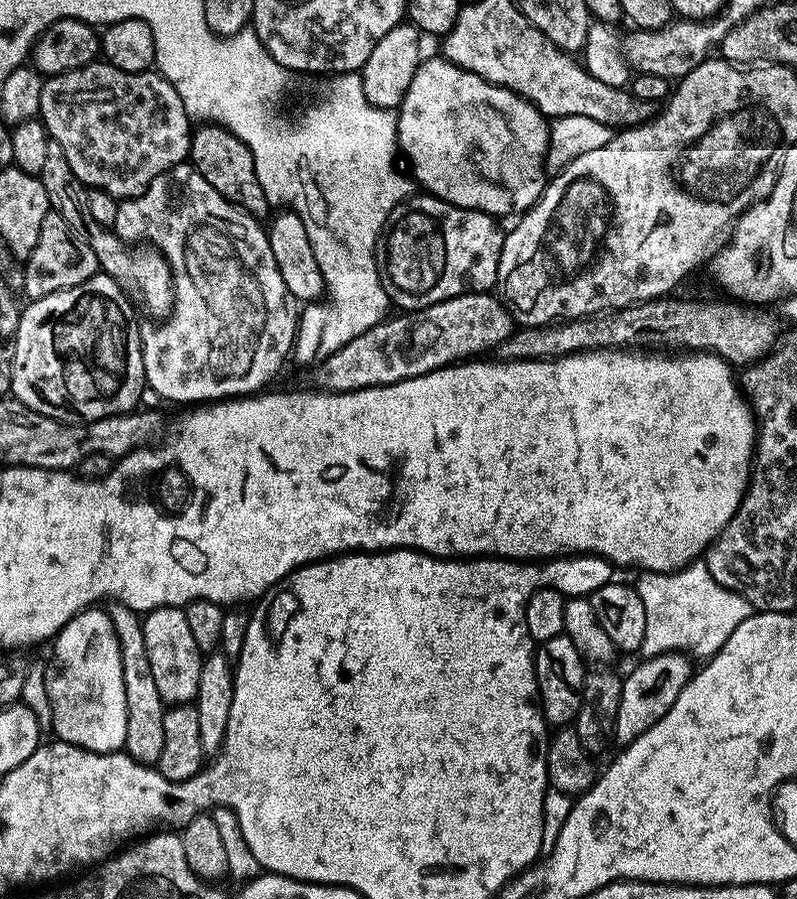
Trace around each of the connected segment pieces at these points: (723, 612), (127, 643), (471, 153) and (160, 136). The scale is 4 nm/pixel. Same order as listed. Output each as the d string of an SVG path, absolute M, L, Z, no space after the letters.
M693 562L676 572L641 571L637 576L634 587L646 609L646 638L642 638L640 652L648 658L677 650L711 658L726 638L754 614L751 602L741 592L719 584L704 562Z
M136 614L123 615L112 616L114 634L118 638L118 646L122 654L122 682L126 690L126 742L123 751L134 757L140 764L155 766L162 754L162 742L166 740L166 730L162 730L166 705L163 698L158 694L158 685L154 682L154 674L150 670L150 654L144 637L144 621Z
M437 58L437 60L421 59L416 68L414 78L404 95L404 101L400 103L397 120L397 142L399 151L408 159L408 164L412 167L410 176L413 181L417 180L421 184L423 191L427 195L435 196L438 200L445 200L448 204L453 204L459 208L472 208L476 212L485 212L493 218L500 216L519 217L521 214L534 207L539 200L540 195L546 187L546 175L544 176L544 164L546 168L546 157L550 152L550 124L546 119L545 113L533 101L527 98L521 98L513 89L505 88L499 84L491 84L484 80L477 72L467 72L465 68L460 68L450 60Z
M93 62L68 72L49 75L41 86L38 113L48 131L51 143L62 146L70 170L89 189L97 188L115 196L117 201L141 196L152 185L154 178L164 175L177 164L188 160L193 131L188 128L190 117L180 92L174 90L163 74L156 70L127 72L107 62Z

